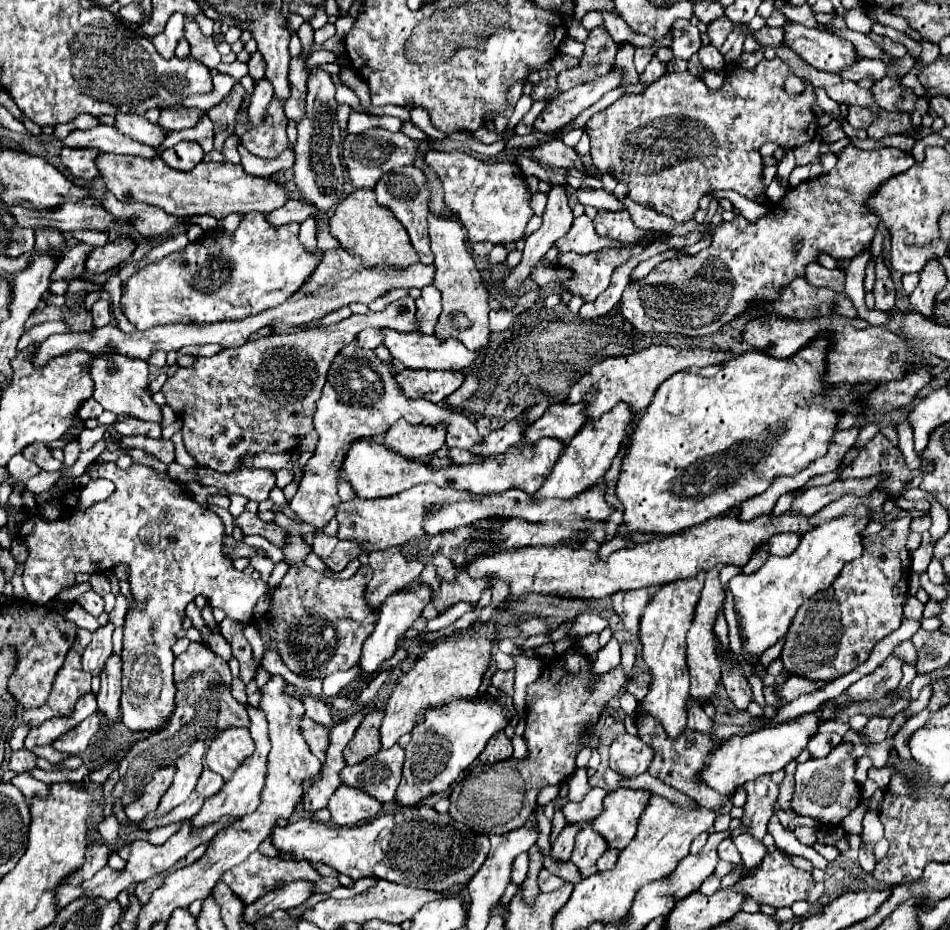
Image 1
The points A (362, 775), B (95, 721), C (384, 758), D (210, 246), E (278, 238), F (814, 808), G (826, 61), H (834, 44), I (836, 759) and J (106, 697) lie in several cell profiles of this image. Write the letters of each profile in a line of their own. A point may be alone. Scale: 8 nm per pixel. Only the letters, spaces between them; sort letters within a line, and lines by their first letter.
A C
B
D E
F I
G H
J

